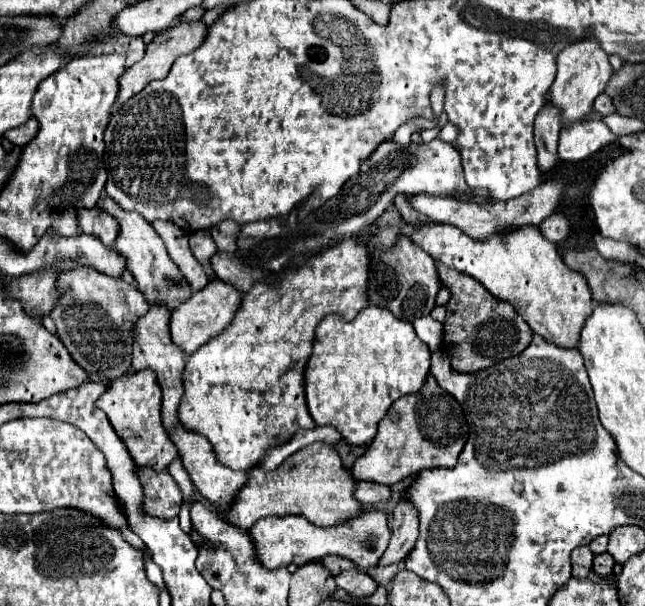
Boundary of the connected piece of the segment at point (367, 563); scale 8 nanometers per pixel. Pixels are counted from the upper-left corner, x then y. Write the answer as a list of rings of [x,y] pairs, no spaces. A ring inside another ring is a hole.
[[[378,510],[362,512],[358,518],[352,518],[350,522],[344,522],[340,526],[330,526],[330,528],[314,526],[306,518],[270,516],[270,518],[258,520],[246,532],[248,532],[248,536],[250,536],[252,544],[254,544],[258,562],[268,570],[282,568],[282,566],[288,566],[288,564],[302,566],[302,564],[306,564],[310,560],[320,560],[320,558],[324,558],[328,554],[350,558],[352,562],[356,562],[360,568],[366,570],[366,568],[378,566],[382,554],[388,548],[390,536],[392,536],[390,530],[388,530],[386,514],[378,512]]]

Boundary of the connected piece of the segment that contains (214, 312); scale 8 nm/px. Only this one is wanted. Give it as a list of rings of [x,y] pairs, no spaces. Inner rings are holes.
[[[212,280],[204,290],[192,292],[190,300],[182,302],[178,306],[178,310],[172,312],[170,334],[174,338],[174,344],[182,346],[184,354],[190,356],[194,350],[204,346],[210,338],[218,336],[220,330],[232,322],[240,304],[242,304],[242,292],[236,286],[230,286],[222,280]]]

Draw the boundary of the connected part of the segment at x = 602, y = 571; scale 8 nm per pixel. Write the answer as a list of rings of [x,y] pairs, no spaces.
[[[608,552],[594,558],[594,570],[596,570],[600,576],[612,574],[612,566],[614,566],[614,558],[612,558]]]

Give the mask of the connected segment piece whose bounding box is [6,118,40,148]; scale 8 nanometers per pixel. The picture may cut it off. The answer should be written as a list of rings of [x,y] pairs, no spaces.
[[[30,118],[26,124],[22,124],[20,128],[14,128],[14,130],[10,130],[8,134],[6,134],[6,138],[12,142],[12,144],[16,144],[16,146],[20,146],[20,148],[24,148],[36,134],[38,134],[38,120],[36,118]]]

